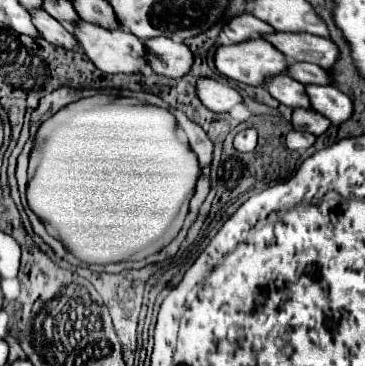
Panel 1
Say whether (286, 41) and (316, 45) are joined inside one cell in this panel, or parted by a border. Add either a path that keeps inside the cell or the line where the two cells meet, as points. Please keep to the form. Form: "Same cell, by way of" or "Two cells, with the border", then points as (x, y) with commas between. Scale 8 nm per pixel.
Same cell, by way of (301, 45)

